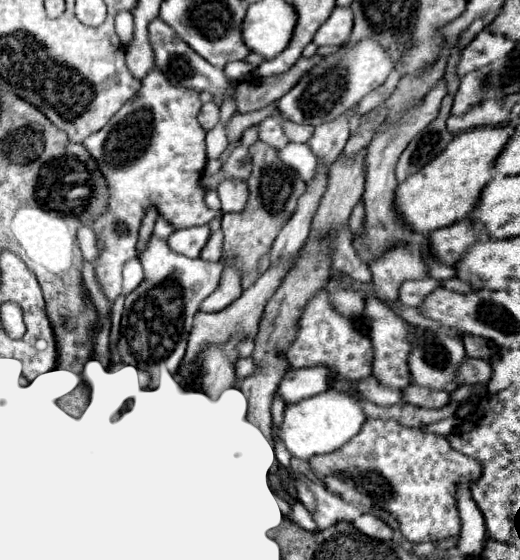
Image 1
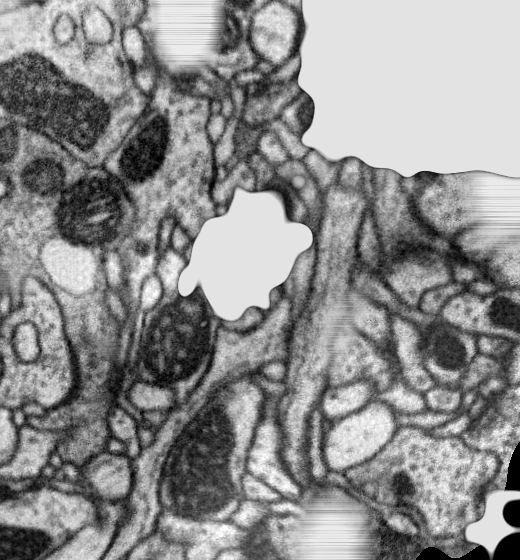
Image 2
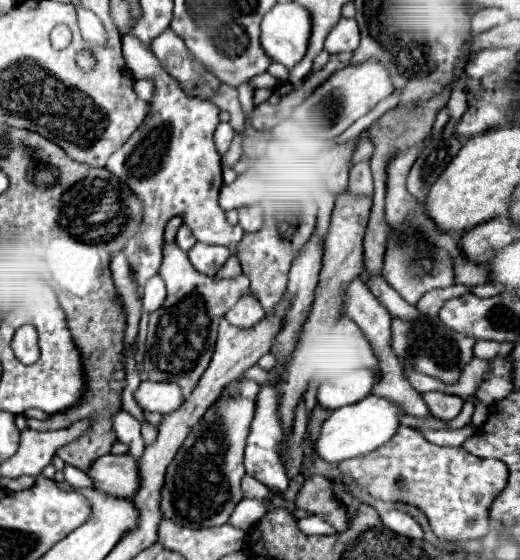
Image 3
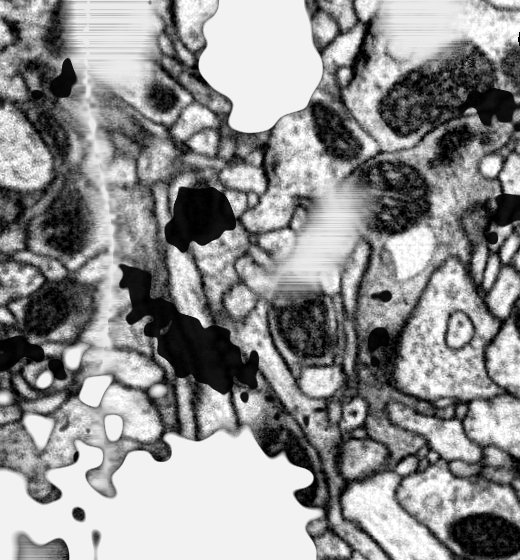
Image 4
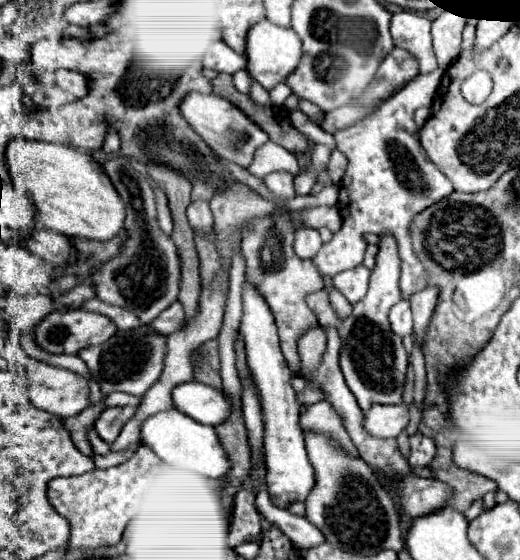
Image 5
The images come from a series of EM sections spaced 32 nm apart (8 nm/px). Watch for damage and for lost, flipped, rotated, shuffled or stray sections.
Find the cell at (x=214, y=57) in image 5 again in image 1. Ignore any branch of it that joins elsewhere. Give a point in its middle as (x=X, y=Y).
(x=337, y=31)

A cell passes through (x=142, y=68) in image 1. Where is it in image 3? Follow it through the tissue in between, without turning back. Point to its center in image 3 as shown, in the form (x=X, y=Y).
(x=144, y=89)

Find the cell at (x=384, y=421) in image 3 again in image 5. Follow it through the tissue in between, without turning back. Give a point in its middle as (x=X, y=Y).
(x=187, y=446)

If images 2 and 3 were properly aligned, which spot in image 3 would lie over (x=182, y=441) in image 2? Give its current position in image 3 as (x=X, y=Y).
(x=186, y=444)

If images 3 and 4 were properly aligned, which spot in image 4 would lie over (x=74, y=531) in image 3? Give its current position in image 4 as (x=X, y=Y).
(x=408, y=516)

